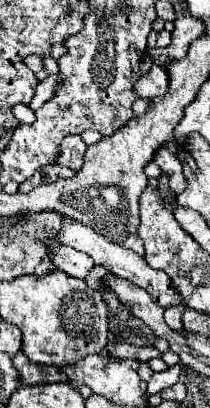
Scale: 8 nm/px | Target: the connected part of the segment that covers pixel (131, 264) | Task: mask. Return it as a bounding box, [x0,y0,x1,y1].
[56,216,182,308]

